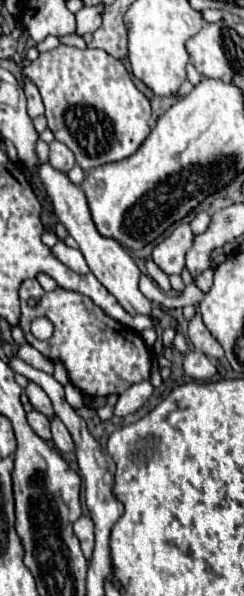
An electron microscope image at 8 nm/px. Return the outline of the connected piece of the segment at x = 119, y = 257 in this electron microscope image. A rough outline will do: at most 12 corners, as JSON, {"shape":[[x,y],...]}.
{"shape":[[49,162],[37,182],[95,278],[129,314],[151,314],[139,268],[101,236],[83,190]]}

